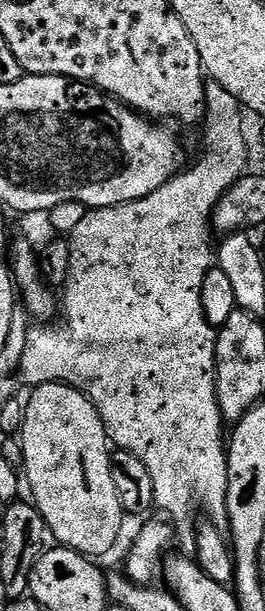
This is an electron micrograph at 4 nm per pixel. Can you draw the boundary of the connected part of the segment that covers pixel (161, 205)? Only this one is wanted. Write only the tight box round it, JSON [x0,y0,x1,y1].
[19,81,249,524]

